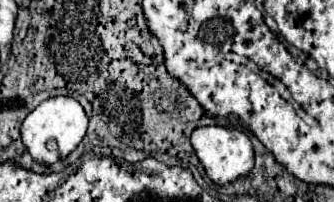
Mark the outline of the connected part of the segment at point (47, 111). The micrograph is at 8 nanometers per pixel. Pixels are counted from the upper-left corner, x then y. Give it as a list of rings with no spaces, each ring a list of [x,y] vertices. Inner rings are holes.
[[[53,97],[53,99],[47,99],[43,101],[41,105],[37,105],[29,115],[27,119],[23,121],[21,125],[21,139],[23,139],[23,145],[27,147],[27,151],[31,153],[33,161],[39,163],[39,165],[53,165],[57,163],[61,157],[67,157],[85,137],[85,131],[87,131],[87,115],[83,111],[83,107],[71,99],[71,97]],[[49,139],[55,139],[59,149],[57,151],[47,151],[45,143]]]

